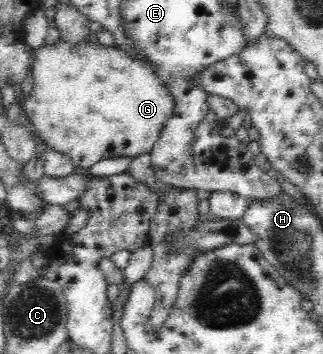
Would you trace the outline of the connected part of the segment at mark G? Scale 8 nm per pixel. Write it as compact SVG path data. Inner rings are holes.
M59 40L53 45L44 44L33 53L35 57L30 69L34 86L22 104L22 114L26 114L36 128L37 142L65 154L79 170L87 170L103 158L134 159L150 152L167 120L175 114L176 98L172 97L168 85L152 68L132 59L122 49L90 42L72 46Z

